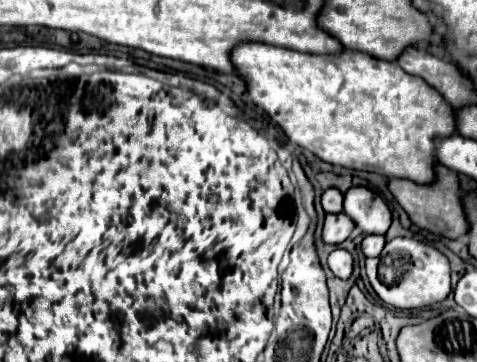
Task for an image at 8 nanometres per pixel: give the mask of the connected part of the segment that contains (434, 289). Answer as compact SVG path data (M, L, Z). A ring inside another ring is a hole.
M394 238L386 242L380 256L366 258L366 274L374 292L386 304L400 310L422 308L434 302L442 302L452 292L448 258L436 248L414 238Z

